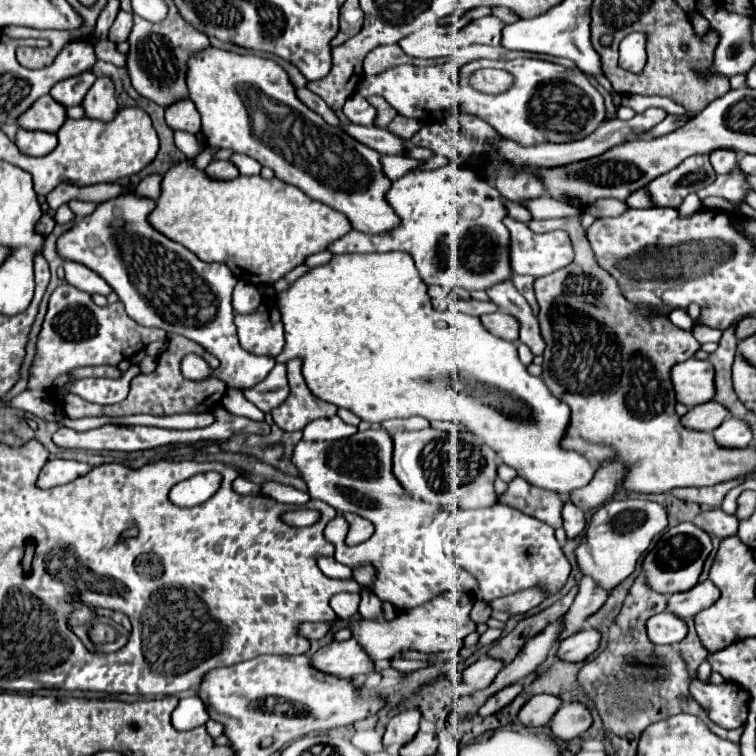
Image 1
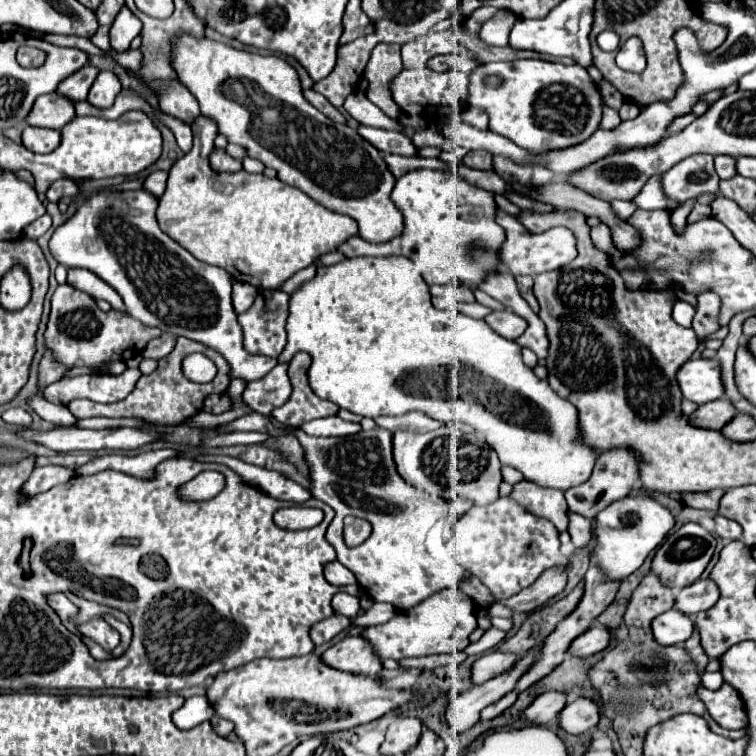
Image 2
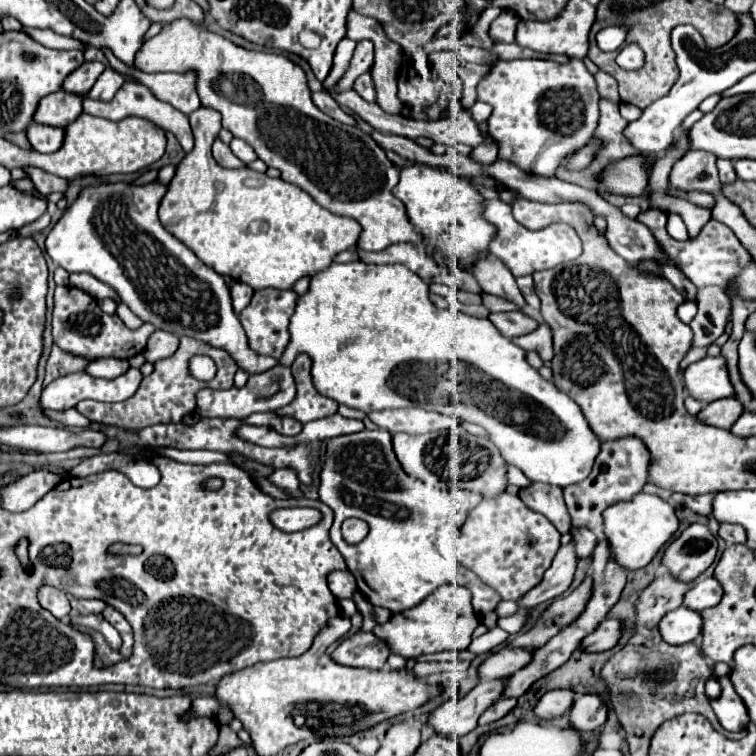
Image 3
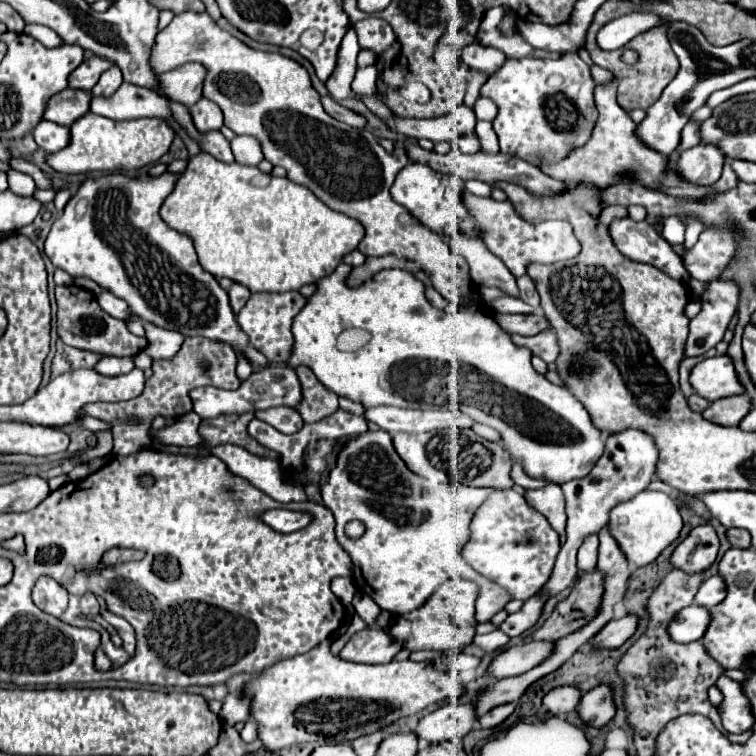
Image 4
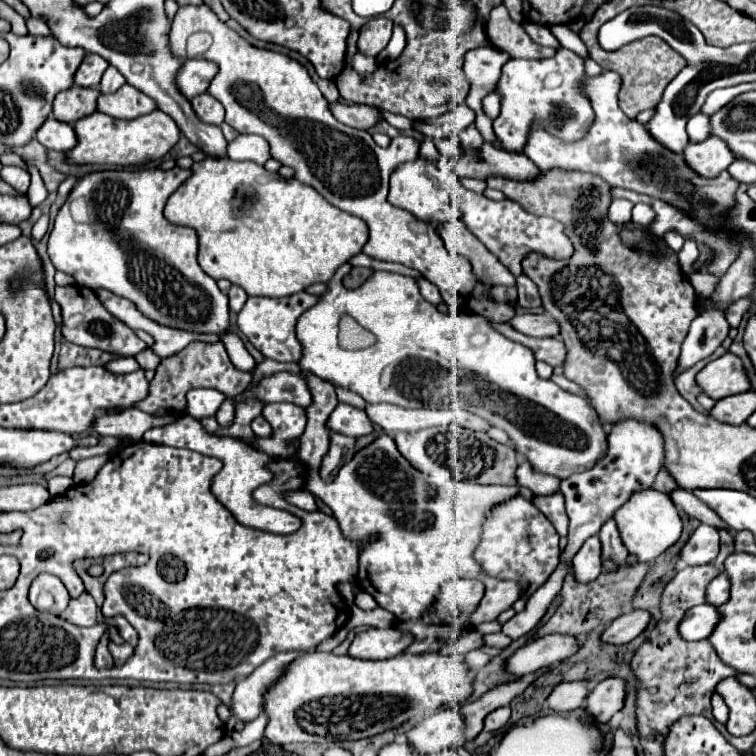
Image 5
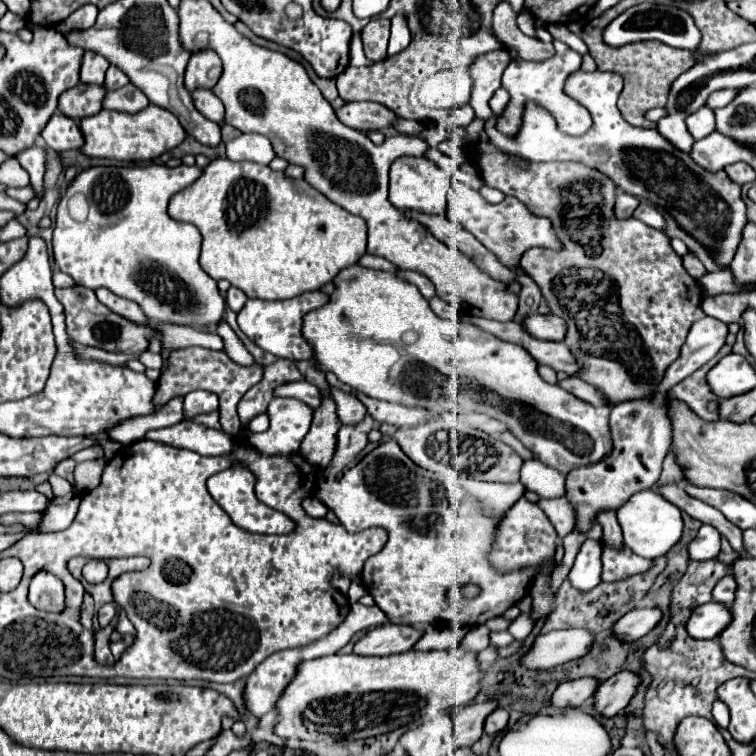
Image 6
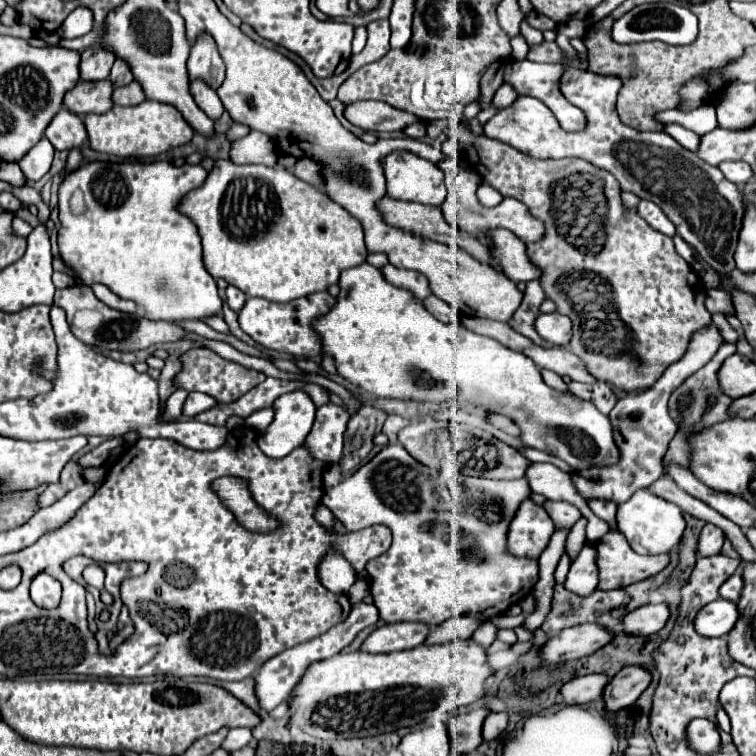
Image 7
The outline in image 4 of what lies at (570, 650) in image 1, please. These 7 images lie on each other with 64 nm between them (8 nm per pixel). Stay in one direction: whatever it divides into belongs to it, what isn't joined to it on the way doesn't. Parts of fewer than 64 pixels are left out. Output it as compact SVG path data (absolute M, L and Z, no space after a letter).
M628 614L620 620L610 620L594 638L592 644L598 648L620 648L638 628L640 618L636 614Z

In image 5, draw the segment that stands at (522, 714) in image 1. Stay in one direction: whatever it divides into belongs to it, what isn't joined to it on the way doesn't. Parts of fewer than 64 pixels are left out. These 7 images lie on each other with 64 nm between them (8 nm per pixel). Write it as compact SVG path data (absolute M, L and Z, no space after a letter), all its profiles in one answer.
M586 680L564 682L552 690L552 694L548 696L548 706L554 712L570 712L570 710L582 708L588 694L590 694L590 688Z

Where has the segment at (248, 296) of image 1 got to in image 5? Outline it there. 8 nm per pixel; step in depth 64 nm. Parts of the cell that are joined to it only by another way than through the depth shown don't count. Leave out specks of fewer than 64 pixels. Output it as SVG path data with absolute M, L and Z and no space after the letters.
M232 286L228 290L228 298L230 298L230 310L232 312L240 312L242 306L244 306L244 302L248 300L248 294L240 286Z

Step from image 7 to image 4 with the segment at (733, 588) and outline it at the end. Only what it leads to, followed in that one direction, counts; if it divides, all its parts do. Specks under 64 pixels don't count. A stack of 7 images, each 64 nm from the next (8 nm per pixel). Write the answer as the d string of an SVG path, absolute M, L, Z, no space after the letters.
M710 576L708 580L704 580L704 584L700 586L698 594L696 594L696 604L712 608L716 604L720 604L726 598L726 584L722 576Z

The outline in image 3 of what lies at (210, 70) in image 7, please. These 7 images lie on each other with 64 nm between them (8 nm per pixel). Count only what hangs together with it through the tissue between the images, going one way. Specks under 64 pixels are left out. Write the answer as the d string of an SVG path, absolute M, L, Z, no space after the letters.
M104 48L102 52L114 70L146 84L160 100L172 104L182 114L190 114L192 110L196 110L200 106L200 98L196 92L196 72L144 73L126 66L108 48Z

